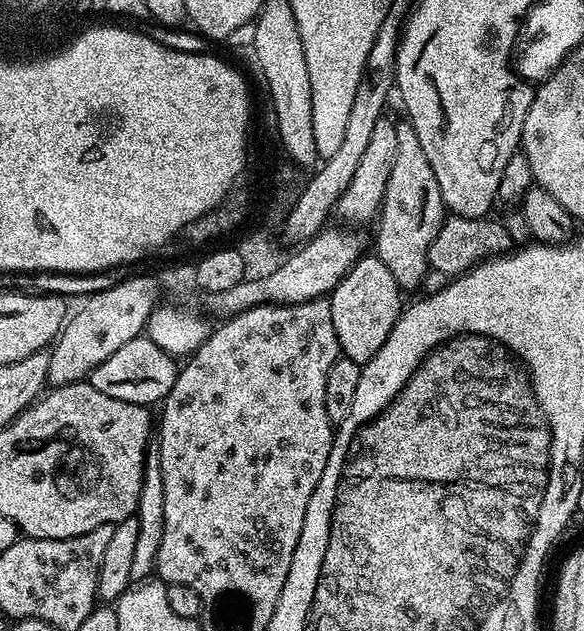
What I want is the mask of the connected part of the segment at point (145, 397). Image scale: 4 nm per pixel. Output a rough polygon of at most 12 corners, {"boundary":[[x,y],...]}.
{"boundary":[[145,336],[88,379],[96,392],[147,408],[172,392],[180,366]]}

